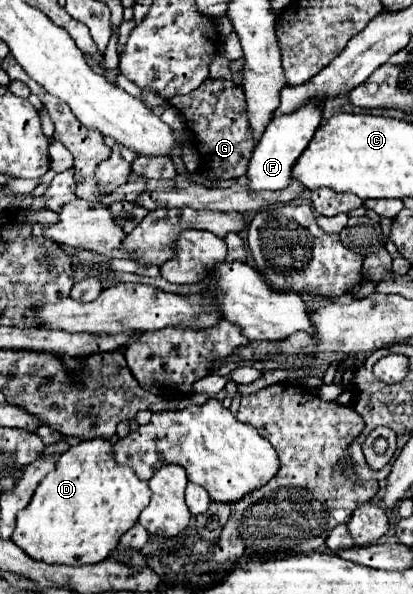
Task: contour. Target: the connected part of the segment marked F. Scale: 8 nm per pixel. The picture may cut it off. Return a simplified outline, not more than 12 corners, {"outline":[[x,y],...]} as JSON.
{"outline":[[321,108],[271,120],[253,150],[249,190],[283,190]]}

